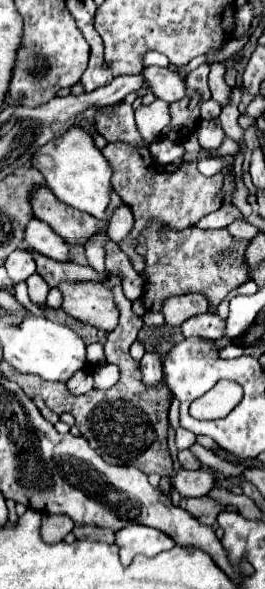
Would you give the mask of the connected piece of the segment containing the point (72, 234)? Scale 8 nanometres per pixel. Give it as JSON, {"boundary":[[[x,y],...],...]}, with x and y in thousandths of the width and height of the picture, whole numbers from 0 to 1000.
{"boundary":[[[162,316],[125,326],[117,346],[132,370],[177,377],[260,414],[321,414],[343,407],[343,401],[374,397],[396,387],[389,374],[366,374],[343,363],[238,346],[185,319]]]}

